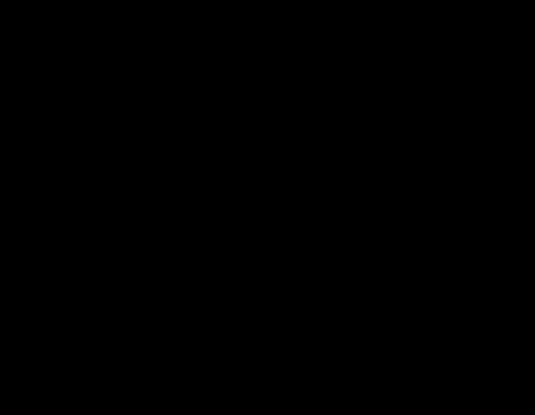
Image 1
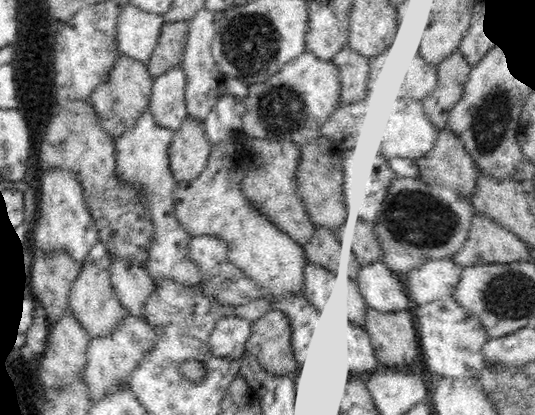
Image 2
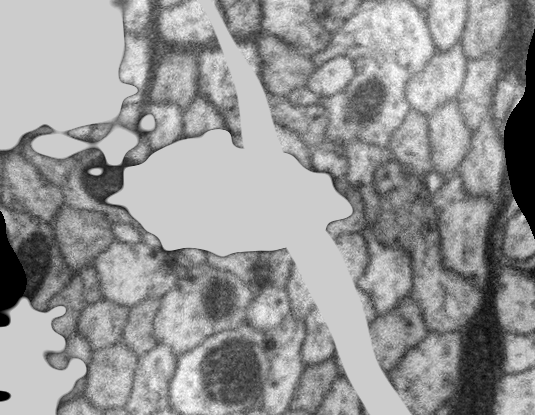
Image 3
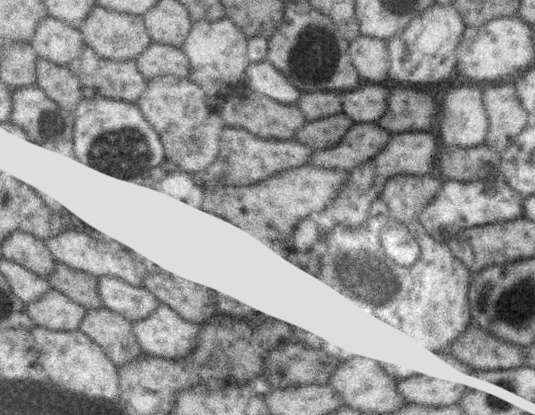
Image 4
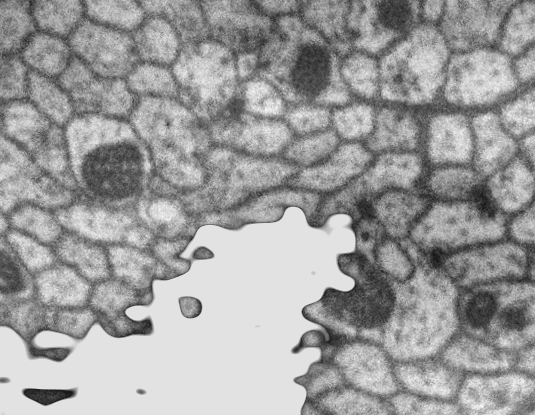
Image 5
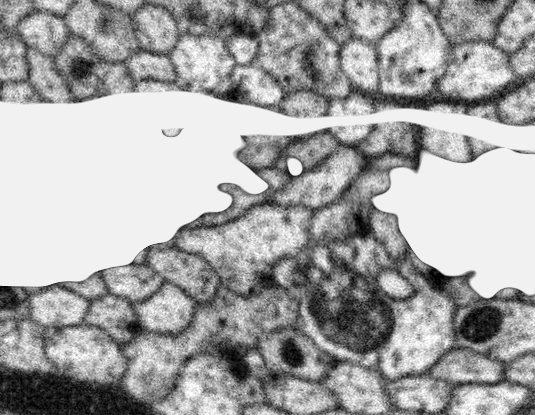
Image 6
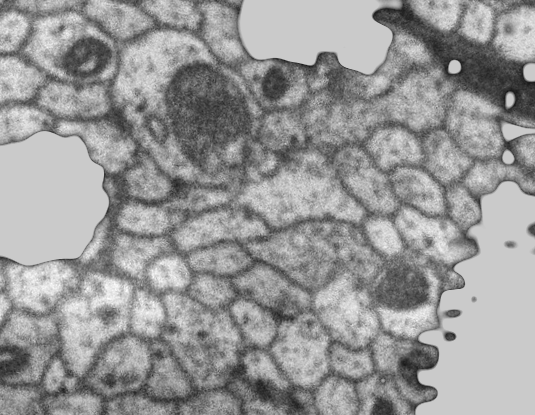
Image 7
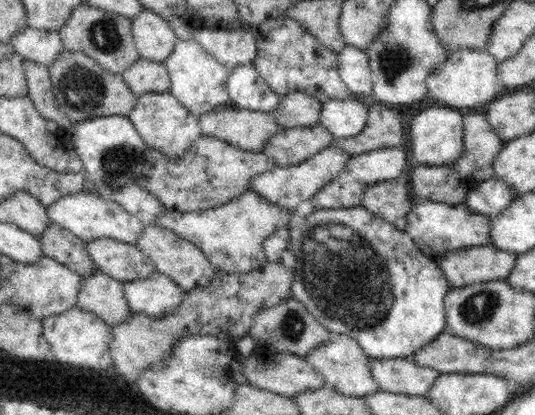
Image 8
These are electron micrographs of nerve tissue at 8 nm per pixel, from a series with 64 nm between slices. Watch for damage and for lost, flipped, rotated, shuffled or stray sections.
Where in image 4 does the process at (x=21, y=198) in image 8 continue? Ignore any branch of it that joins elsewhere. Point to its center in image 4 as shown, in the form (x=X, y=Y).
(x=27, y=250)

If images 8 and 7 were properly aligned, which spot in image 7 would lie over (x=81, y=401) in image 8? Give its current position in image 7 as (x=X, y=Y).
(x=496, y=66)

